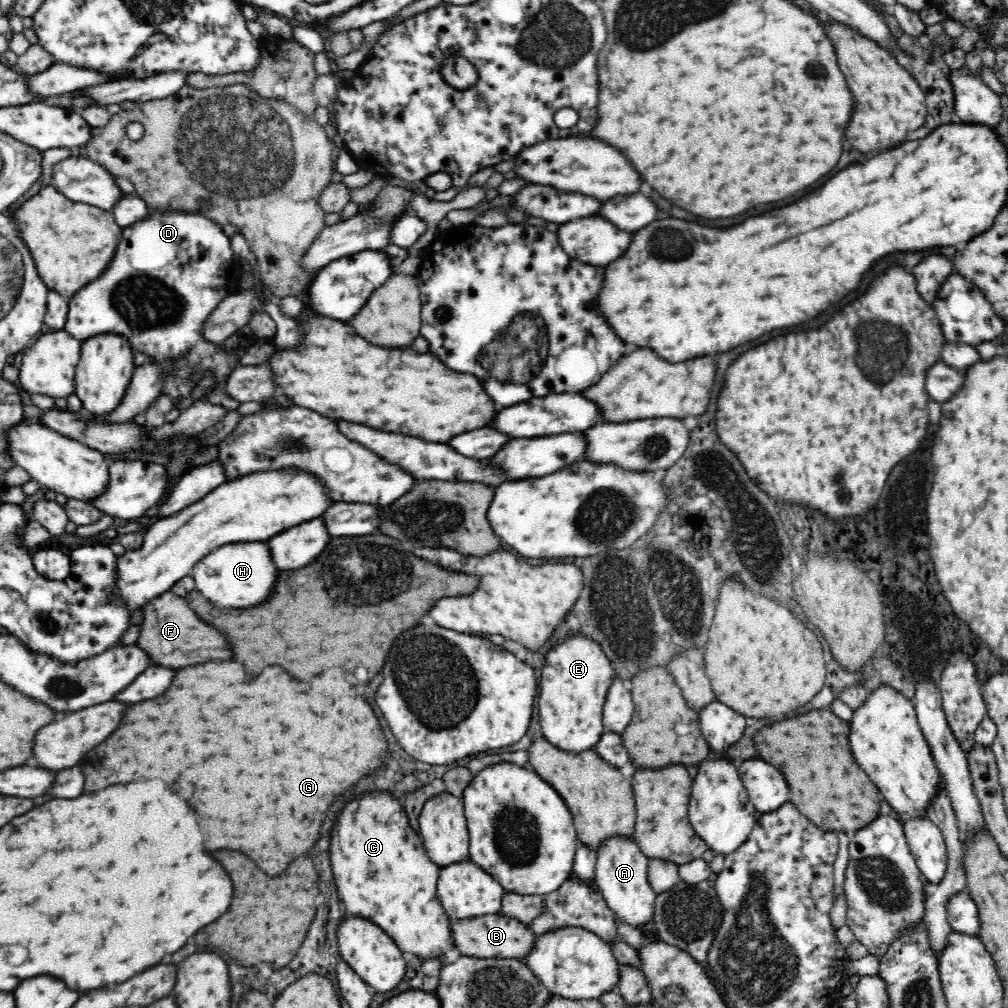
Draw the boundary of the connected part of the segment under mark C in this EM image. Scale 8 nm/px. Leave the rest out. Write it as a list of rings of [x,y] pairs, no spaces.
[[[376,794],[348,804],[332,834],[331,867],[339,897],[347,912],[373,922],[407,957],[415,956],[426,962],[440,958],[455,948],[452,922],[437,893],[441,868],[429,859],[418,831],[410,827],[407,817],[392,796]]]

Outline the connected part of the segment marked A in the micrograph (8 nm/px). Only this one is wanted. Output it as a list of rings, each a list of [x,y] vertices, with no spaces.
[[[614,836],[606,840],[604,846],[597,852],[594,878],[594,888],[602,895],[607,907],[613,912],[615,920],[645,933],[651,928],[654,920],[657,897],[647,879],[648,860],[634,837],[628,840],[621,836]]]

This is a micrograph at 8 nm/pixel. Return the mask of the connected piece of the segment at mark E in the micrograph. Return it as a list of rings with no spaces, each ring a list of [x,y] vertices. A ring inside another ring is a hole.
[[[572,636],[550,647],[539,680],[538,714],[542,737],[562,752],[582,754],[595,750],[605,734],[603,709],[616,673],[602,649],[585,636]]]

